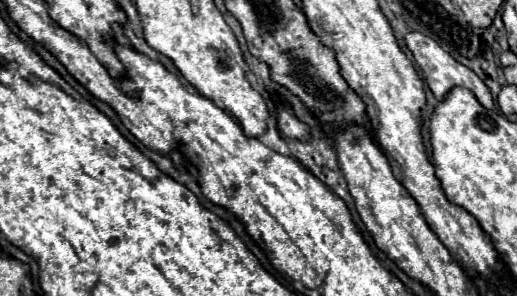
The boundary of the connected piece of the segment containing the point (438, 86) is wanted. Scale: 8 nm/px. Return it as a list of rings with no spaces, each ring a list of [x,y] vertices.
[[[408,32],[408,34],[404,36],[404,40],[406,40],[406,46],[408,46],[408,50],[412,52],[416,64],[420,66],[420,70],[422,70],[422,74],[424,74],[424,78],[426,78],[426,84],[430,86],[432,94],[436,96],[436,100],[442,100],[442,98],[446,96],[448,88],[452,88],[452,86],[456,86],[456,84],[464,84],[466,88],[470,88],[470,90],[474,92],[474,96],[480,100],[480,104],[482,104],[484,108],[488,108],[488,110],[494,108],[494,98],[492,98],[492,94],[490,94],[490,88],[488,88],[470,68],[466,68],[464,64],[456,62],[448,52],[444,52],[432,38],[428,38],[428,36],[420,34],[420,32]]]

